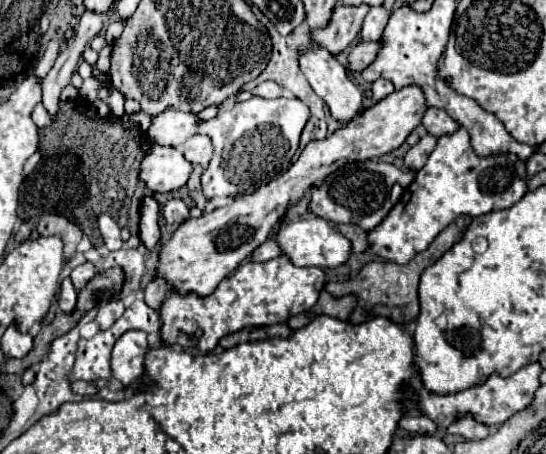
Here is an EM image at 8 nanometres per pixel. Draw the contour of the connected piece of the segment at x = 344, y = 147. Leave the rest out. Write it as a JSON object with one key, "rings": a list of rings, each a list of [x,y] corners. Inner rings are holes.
{"rings":[[[415,85],[393,91],[385,99],[377,101],[369,109],[361,109],[349,123],[339,127],[333,135],[307,143],[299,159],[277,179],[261,185],[249,195],[237,197],[225,207],[211,213],[203,213],[199,219],[185,221],[173,237],[163,243],[159,253],[159,265],[155,275],[163,277],[177,291],[193,291],[197,295],[211,295],[221,279],[239,267],[261,243],[267,241],[273,227],[281,221],[291,205],[295,205],[303,193],[311,187],[321,187],[323,181],[347,163],[367,161],[381,157],[401,147],[407,135],[421,123],[425,111],[423,91]]]}

